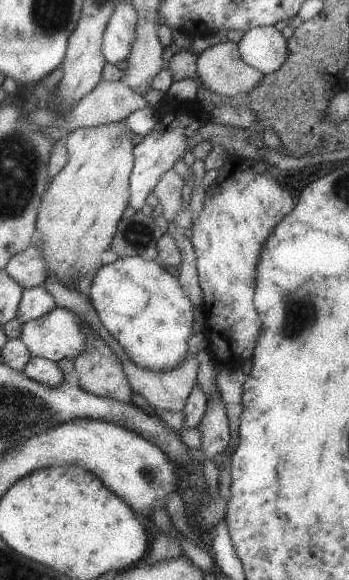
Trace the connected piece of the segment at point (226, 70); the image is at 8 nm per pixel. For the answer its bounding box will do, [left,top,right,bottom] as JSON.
[197,40,264,98]

